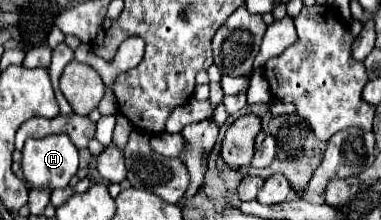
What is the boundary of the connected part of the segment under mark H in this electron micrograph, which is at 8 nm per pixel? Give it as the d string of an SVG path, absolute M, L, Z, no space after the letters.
M66 134L28 138L22 148L22 172L30 186L66 188L78 170L78 150Z

